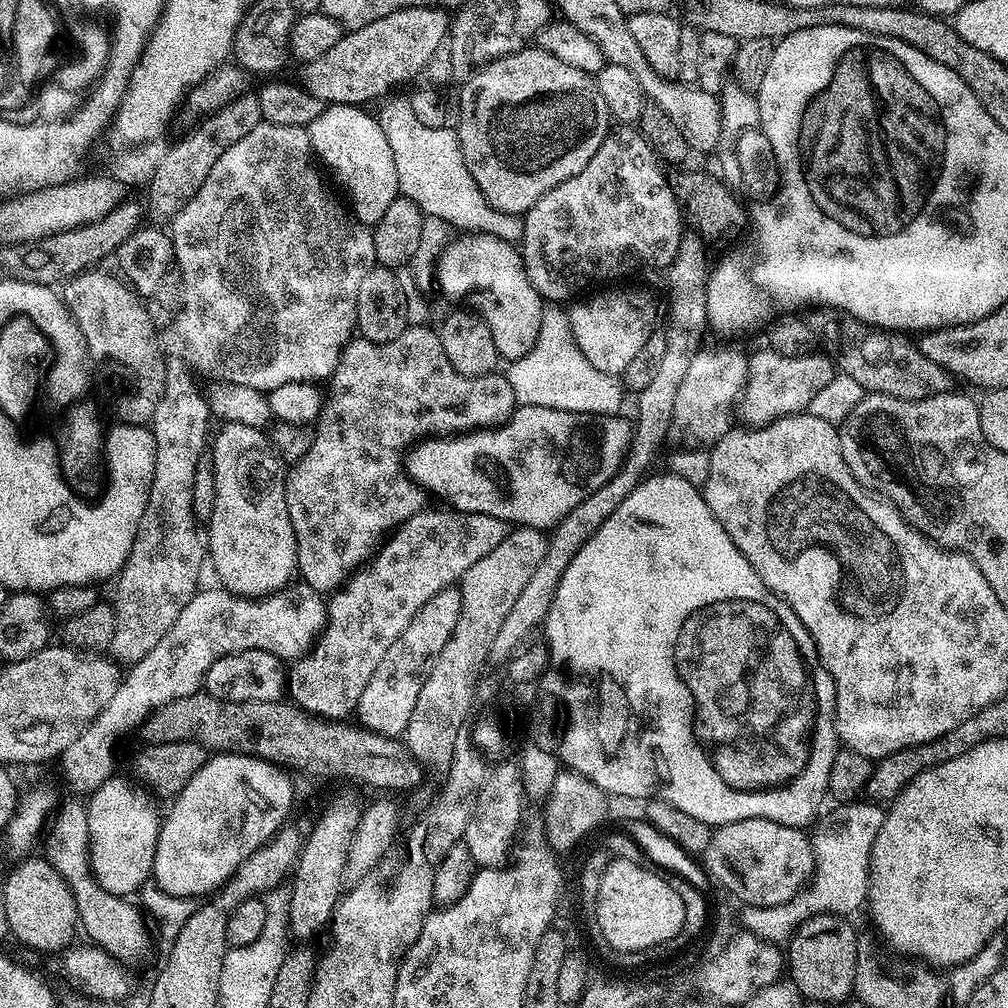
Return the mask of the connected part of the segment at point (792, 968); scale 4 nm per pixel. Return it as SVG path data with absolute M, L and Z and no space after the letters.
M812 916L792 933L786 944L786 972L805 1001L840 1004L853 995L858 932L843 916Z

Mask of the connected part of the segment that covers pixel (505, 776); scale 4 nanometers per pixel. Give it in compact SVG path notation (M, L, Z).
M515 763L491 769L478 794L472 817L466 826L466 834L462 838L463 844L470 850L473 862L480 868L499 868L509 863L508 851L520 828L524 796L526 797L526 785Z

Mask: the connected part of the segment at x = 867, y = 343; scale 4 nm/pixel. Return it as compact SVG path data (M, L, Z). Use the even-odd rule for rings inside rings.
M816 310L806 323L816 332L819 347L865 393L881 392L903 400L921 400L937 392L953 391L954 376L895 330L877 330L853 316L835 310ZM825 348L825 349L824 349ZM844 371L844 372L843 372Z

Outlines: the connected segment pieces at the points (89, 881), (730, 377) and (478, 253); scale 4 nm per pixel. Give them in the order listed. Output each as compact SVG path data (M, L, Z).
M70 800L60 810L55 811L54 819L50 824L50 831L47 833L46 839L43 841L44 852L43 855L54 866L54 870L58 870L58 874L62 874L62 878L66 882L66 886L70 886L70 890L74 894L74 902L76 903L76 919L79 927L86 935L92 939L91 943L97 948L101 948L104 952L110 953L112 957L121 962L127 960L136 960L139 956L144 956L148 952L148 924L144 921L146 919L145 913L141 911L135 904L131 904L132 900L115 896L107 893L95 880L92 873L91 862L88 854L88 844L90 842L90 831L87 826L87 810L83 803Z
M705 347L690 362L686 369L686 375L678 386L678 395L674 398L674 414L672 425L668 430L669 441L681 440L683 447L688 450L710 450L730 430L734 420L734 405L739 401L741 392L744 391L744 383L748 380L747 355L743 356L736 348L711 348Z
M479 230L457 235L445 245L436 262L436 280L448 296L454 295L456 288L472 288L467 307L490 326L501 361L522 358L538 342L546 301L530 282L515 243Z

